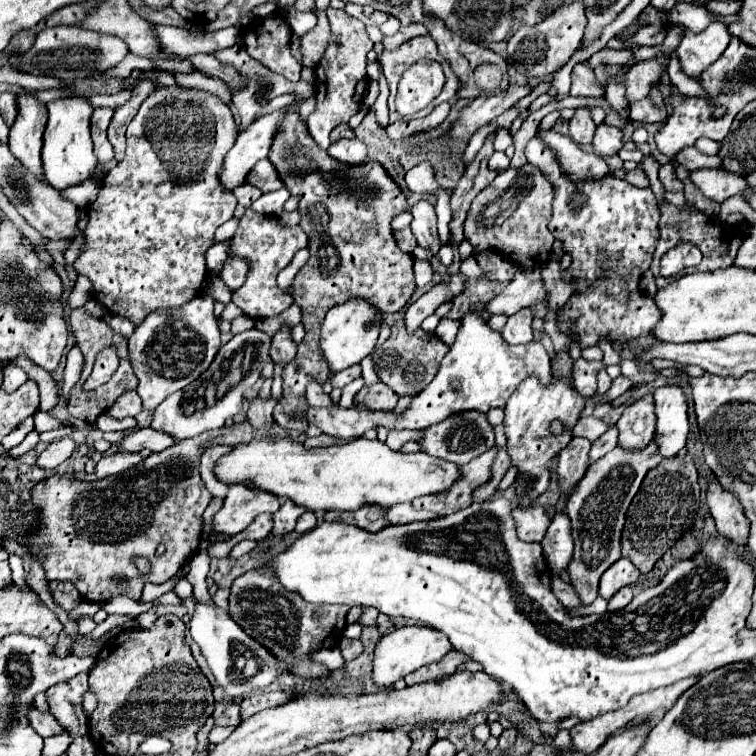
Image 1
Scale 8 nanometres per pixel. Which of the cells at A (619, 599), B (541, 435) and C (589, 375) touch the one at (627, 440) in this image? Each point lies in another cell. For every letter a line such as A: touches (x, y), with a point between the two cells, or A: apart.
A: apart
B: apart
C: apart

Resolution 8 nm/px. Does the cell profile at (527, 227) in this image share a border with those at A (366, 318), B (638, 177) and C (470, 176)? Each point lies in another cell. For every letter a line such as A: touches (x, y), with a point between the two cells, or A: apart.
A: apart
B: apart
C: touches (471, 203)

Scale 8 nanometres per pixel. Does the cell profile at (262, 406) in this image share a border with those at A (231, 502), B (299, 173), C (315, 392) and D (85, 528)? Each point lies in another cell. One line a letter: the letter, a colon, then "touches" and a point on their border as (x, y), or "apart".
A: apart
B: touches (272, 411)
C: apart
D: touches (251, 425)

